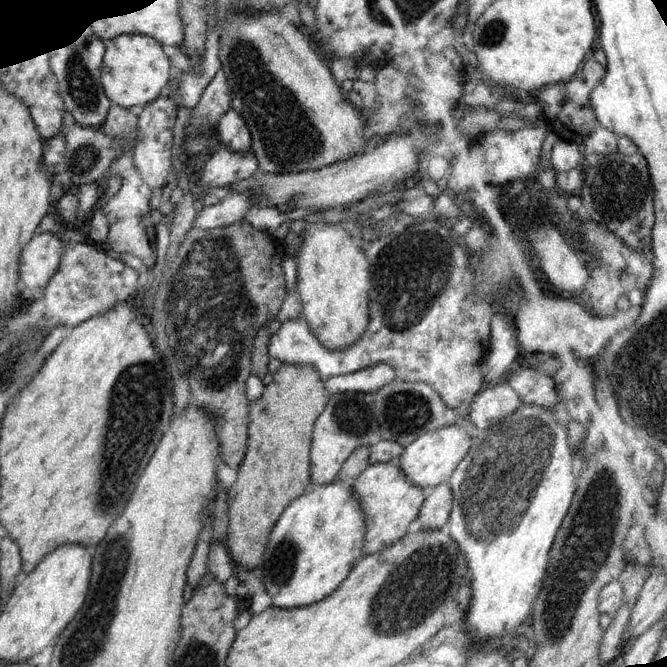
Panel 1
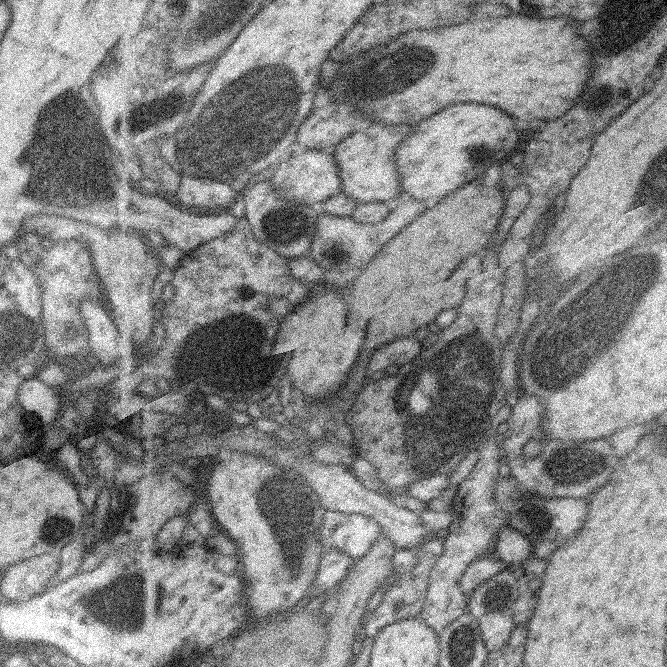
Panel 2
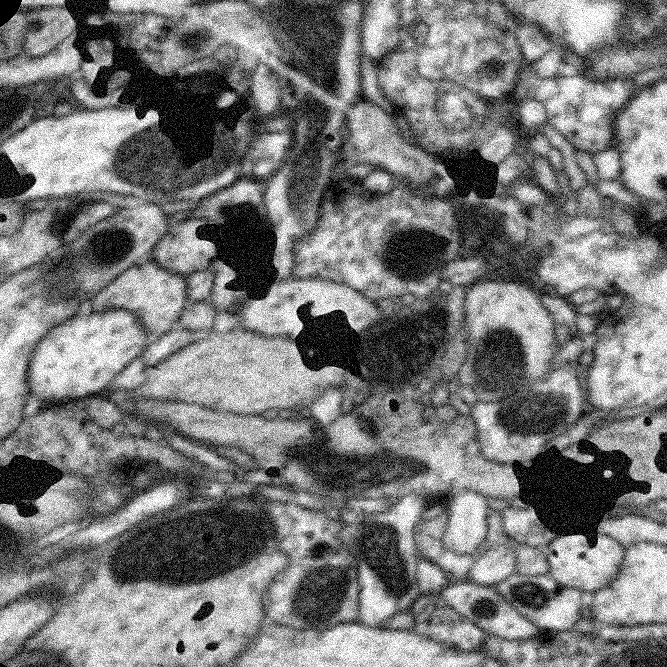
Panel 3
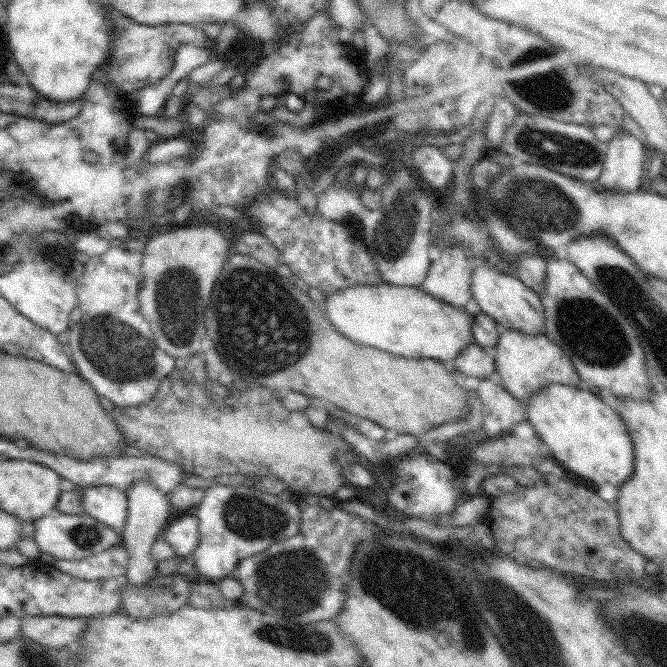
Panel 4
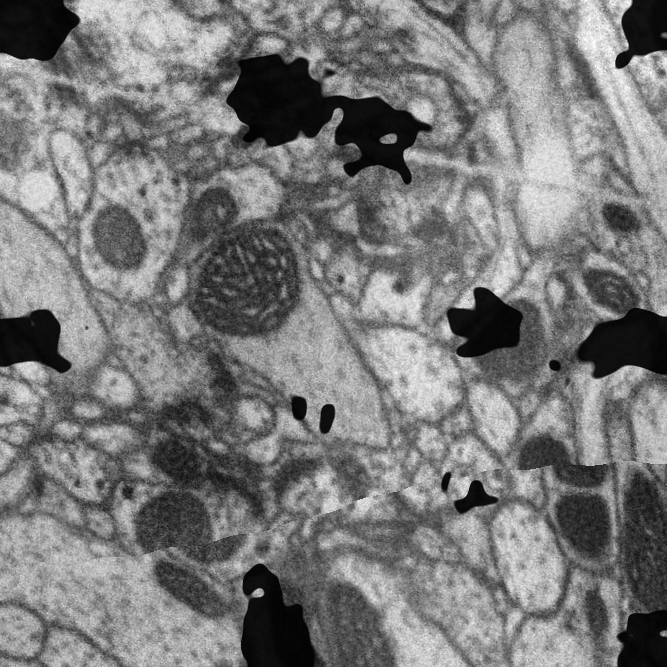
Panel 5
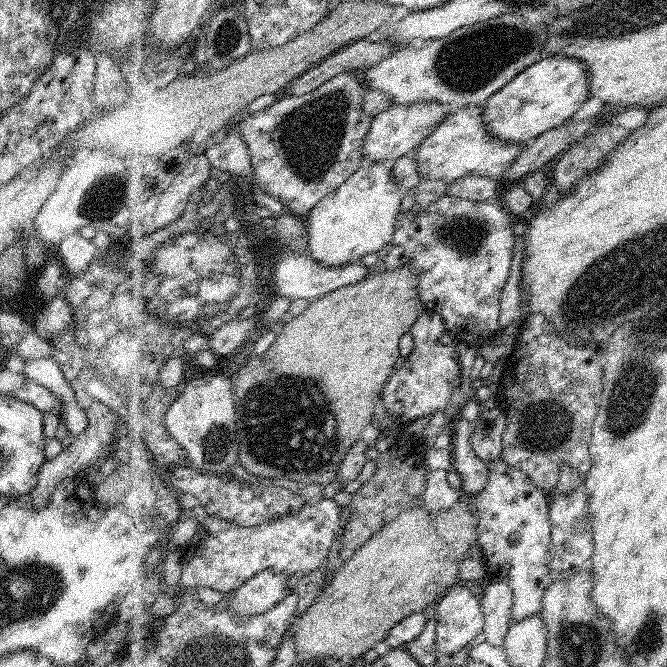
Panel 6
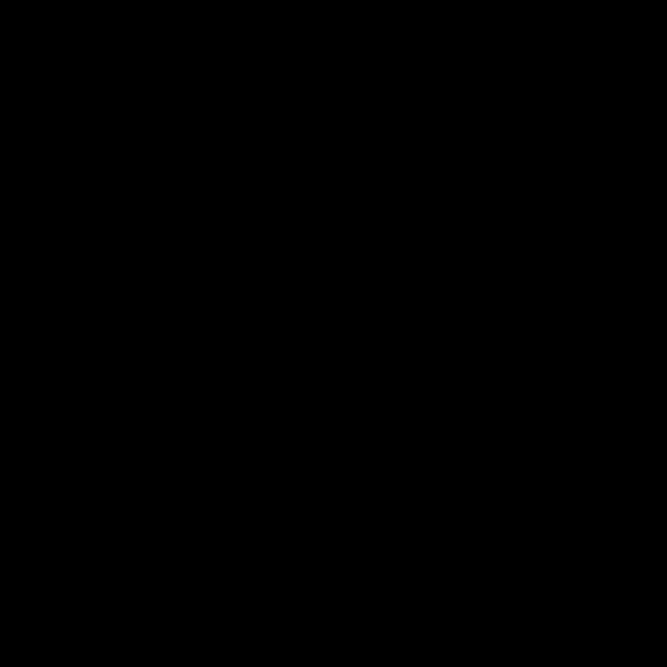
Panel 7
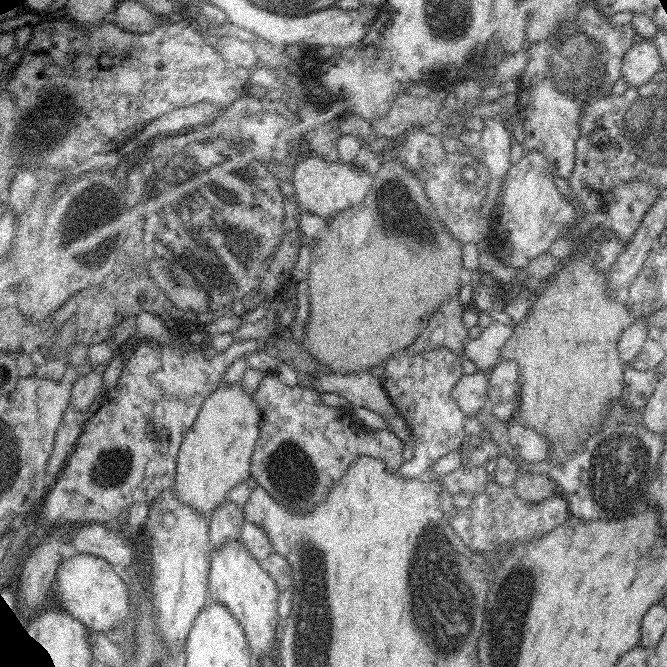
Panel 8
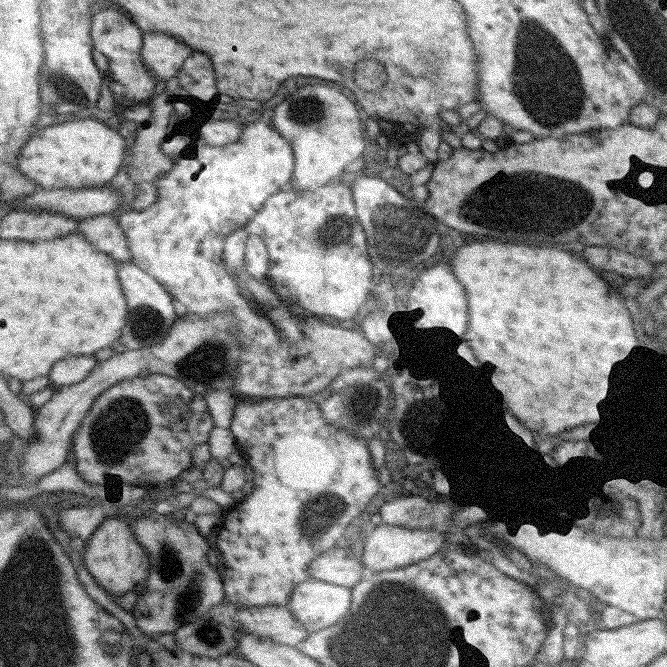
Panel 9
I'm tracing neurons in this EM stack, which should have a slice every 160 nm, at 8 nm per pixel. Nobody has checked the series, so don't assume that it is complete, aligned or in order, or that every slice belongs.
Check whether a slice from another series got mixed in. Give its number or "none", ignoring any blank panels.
9

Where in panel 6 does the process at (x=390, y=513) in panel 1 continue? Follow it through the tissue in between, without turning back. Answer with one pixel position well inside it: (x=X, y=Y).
(x=464, y=146)

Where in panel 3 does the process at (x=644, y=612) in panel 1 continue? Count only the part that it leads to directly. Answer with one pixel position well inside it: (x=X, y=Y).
(x=47, y=28)

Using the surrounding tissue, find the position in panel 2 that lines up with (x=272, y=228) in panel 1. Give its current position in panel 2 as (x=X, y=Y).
(x=353, y=450)

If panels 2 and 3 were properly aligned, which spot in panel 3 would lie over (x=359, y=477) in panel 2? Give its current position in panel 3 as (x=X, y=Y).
(x=451, y=423)

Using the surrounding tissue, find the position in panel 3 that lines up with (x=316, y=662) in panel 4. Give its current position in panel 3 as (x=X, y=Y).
(x=263, y=655)

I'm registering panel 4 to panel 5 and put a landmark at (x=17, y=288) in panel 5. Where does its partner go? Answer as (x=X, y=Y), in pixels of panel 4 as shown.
(x=47, y=435)

